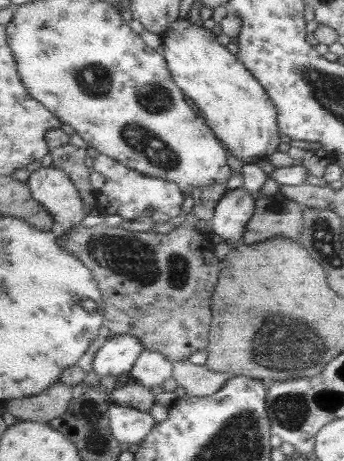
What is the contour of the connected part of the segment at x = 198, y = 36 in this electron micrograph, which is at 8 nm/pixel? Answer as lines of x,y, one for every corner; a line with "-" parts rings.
175,20
167,31
160,34
160,51
168,61
173,81
184,91
200,110
200,116
208,121
209,127
218,135
224,146
243,164
255,163
260,157
275,153
281,143
277,107
269,98
264,85
248,70
237,55
233,55
225,45
217,43
215,35
206,29
193,25
191,21

